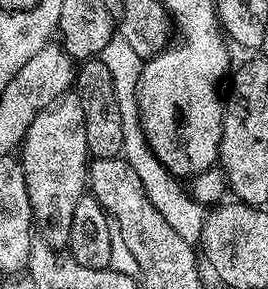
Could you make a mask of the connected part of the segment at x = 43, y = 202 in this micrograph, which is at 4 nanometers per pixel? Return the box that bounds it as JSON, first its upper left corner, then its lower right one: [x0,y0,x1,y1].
[21,93,89,251]

